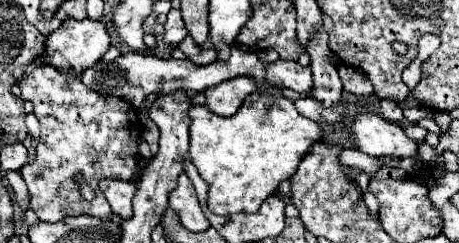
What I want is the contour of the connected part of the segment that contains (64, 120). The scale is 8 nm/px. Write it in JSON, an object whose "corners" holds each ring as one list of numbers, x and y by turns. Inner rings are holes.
{"corners":[[35,63,19,81,21,97,35,103,33,113,41,123,41,139,35,147,35,161,19,169,27,191,29,207,41,221,57,223,67,215,93,215,111,219,111,207,99,191,101,179,131,181,137,171,137,145,141,123,131,105,113,95,101,95,83,85,81,77,71,71,59,71,53,65],[77,177,83,177,95,191,93,201,85,201]]}

